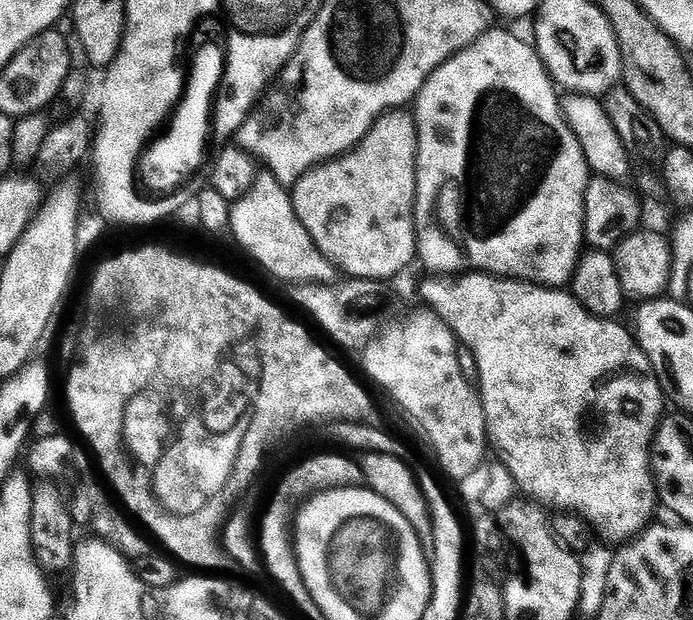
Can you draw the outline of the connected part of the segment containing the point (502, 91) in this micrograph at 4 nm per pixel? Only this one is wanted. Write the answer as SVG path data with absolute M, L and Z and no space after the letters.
M489 30L480 36L471 44L469 48L462 49L452 56L444 64L439 64L436 69L428 75L427 82L421 86L420 92L416 95L414 101L414 119L416 121L416 250L418 253L419 263L424 263L432 274L460 274L465 270L479 270L489 273L493 276L503 276L505 278L515 278L518 280L526 280L533 284L543 284L549 288L560 288L567 285L571 281L572 275L576 273L576 263L580 261L582 249L585 247L584 239L584 195L588 189L588 181L590 179L590 171L587 160L583 156L582 146L579 145L578 138L572 133L570 126L564 119L561 111L561 97L556 97L558 93L557 85L551 76L548 75L548 69L544 67L540 61L540 56L536 53L535 47L531 43L528 44L524 40L519 40L516 36L511 36L508 32L495 32Z

